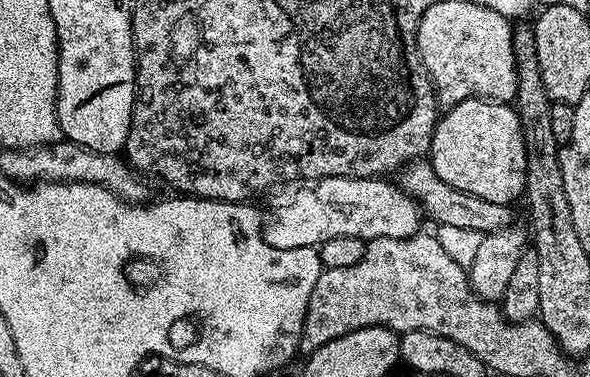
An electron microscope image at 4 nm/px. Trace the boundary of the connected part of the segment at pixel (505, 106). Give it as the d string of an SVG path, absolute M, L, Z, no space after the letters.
M468 98L448 107L437 119L427 161L441 181L460 192L483 196L483 200L491 200L495 204L507 206L516 203L516 198L520 199L525 193L527 148L517 111L508 102L495 102L492 98Z

